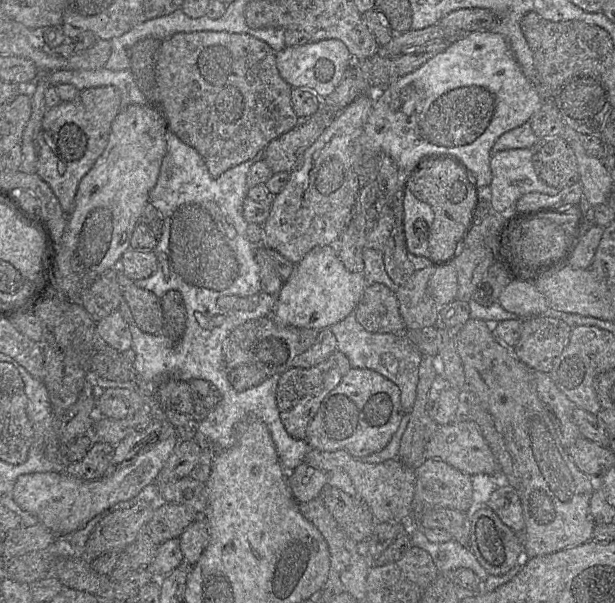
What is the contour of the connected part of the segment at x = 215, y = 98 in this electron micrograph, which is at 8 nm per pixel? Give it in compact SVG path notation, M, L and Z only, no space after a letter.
M217 31L180 32L162 41L156 63L156 81L159 92L159 109L168 123L168 130L174 133L185 144L194 148L203 158L210 175L217 178L228 169L252 159L258 152L277 137L293 129L300 119L296 116L291 104L292 87L280 76L276 66L276 53L265 42L247 34Z

